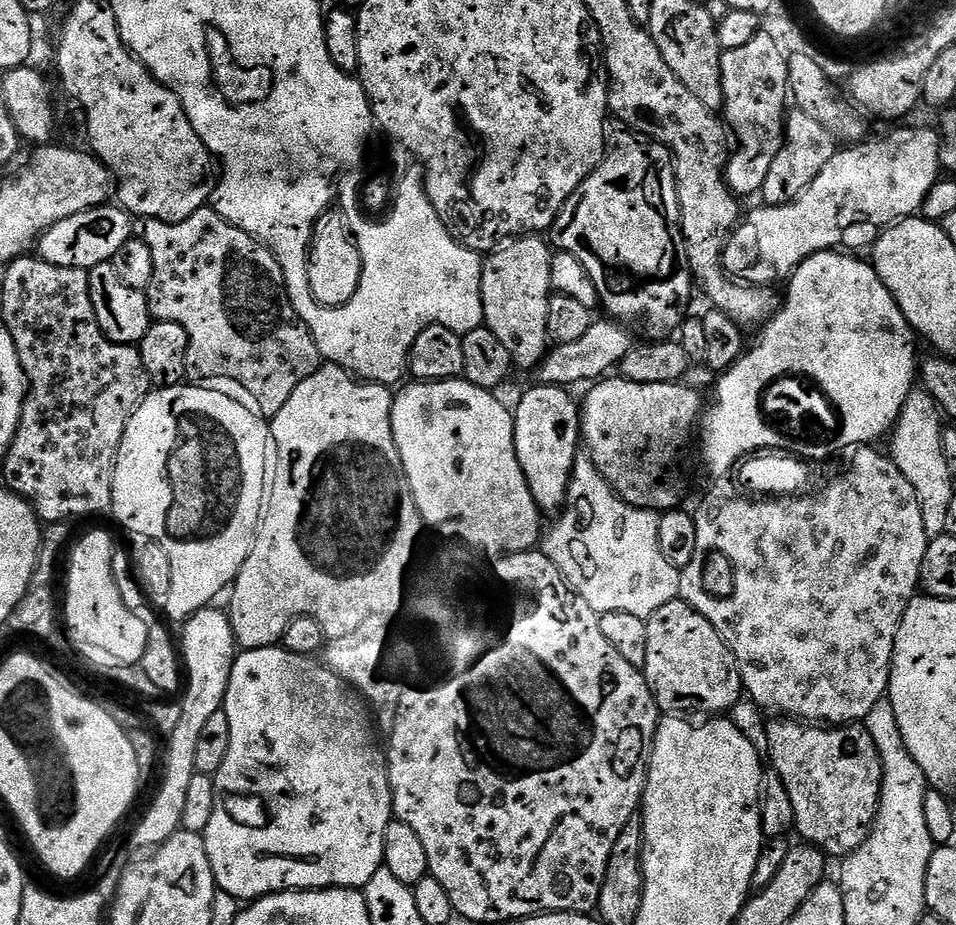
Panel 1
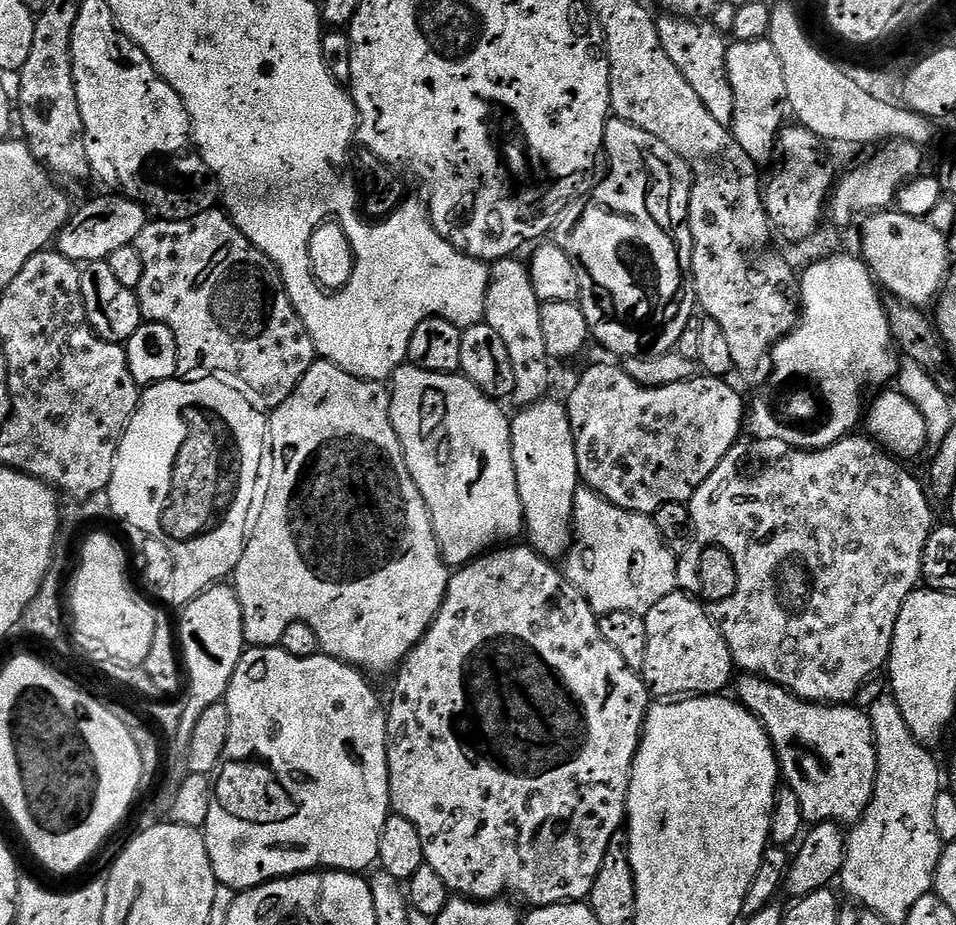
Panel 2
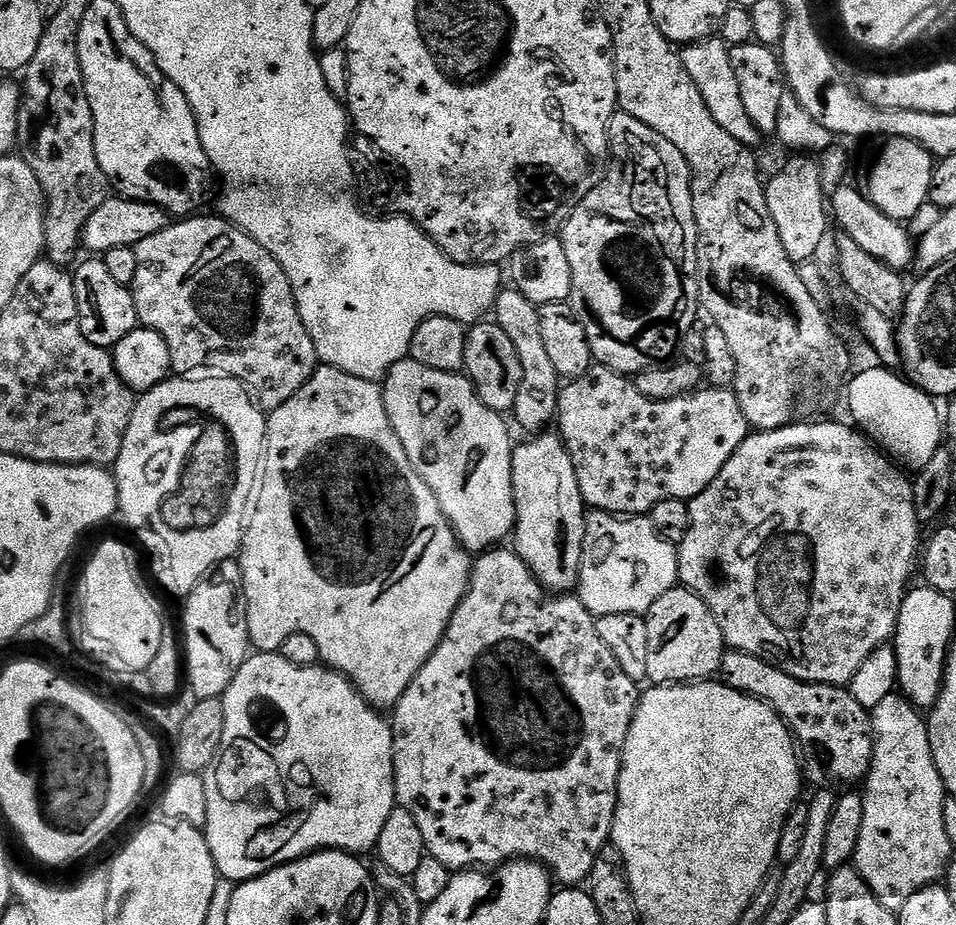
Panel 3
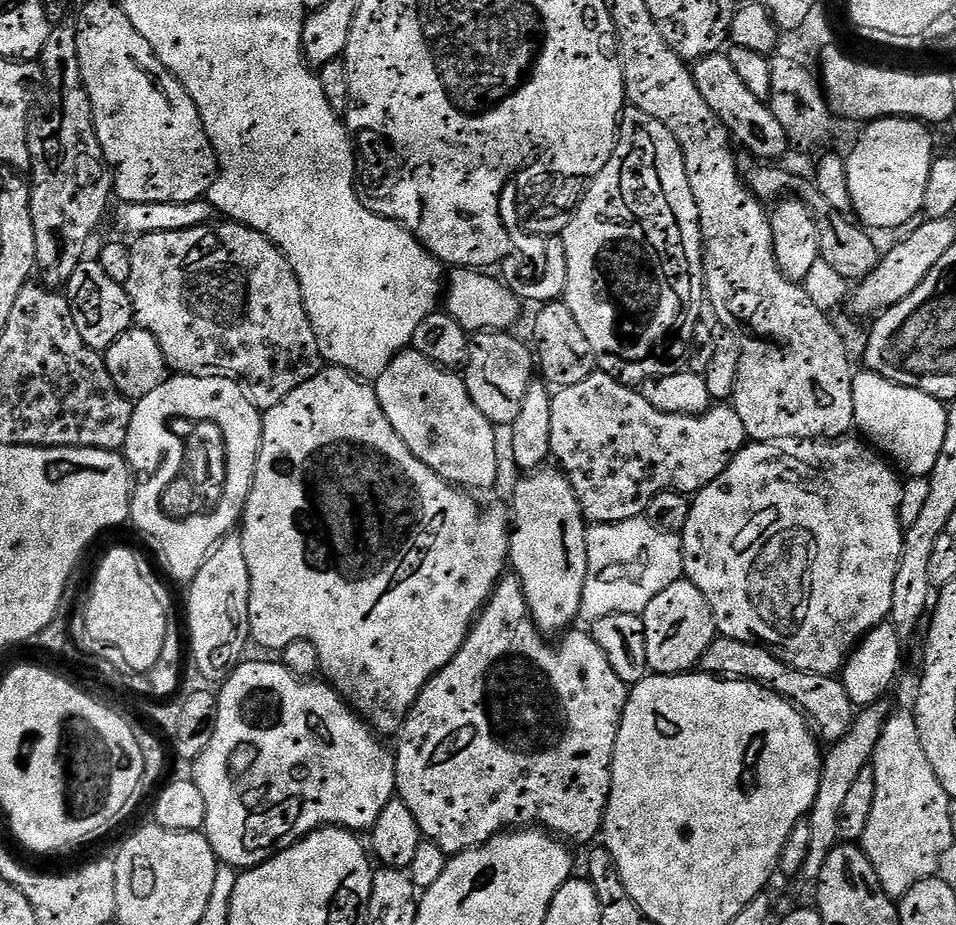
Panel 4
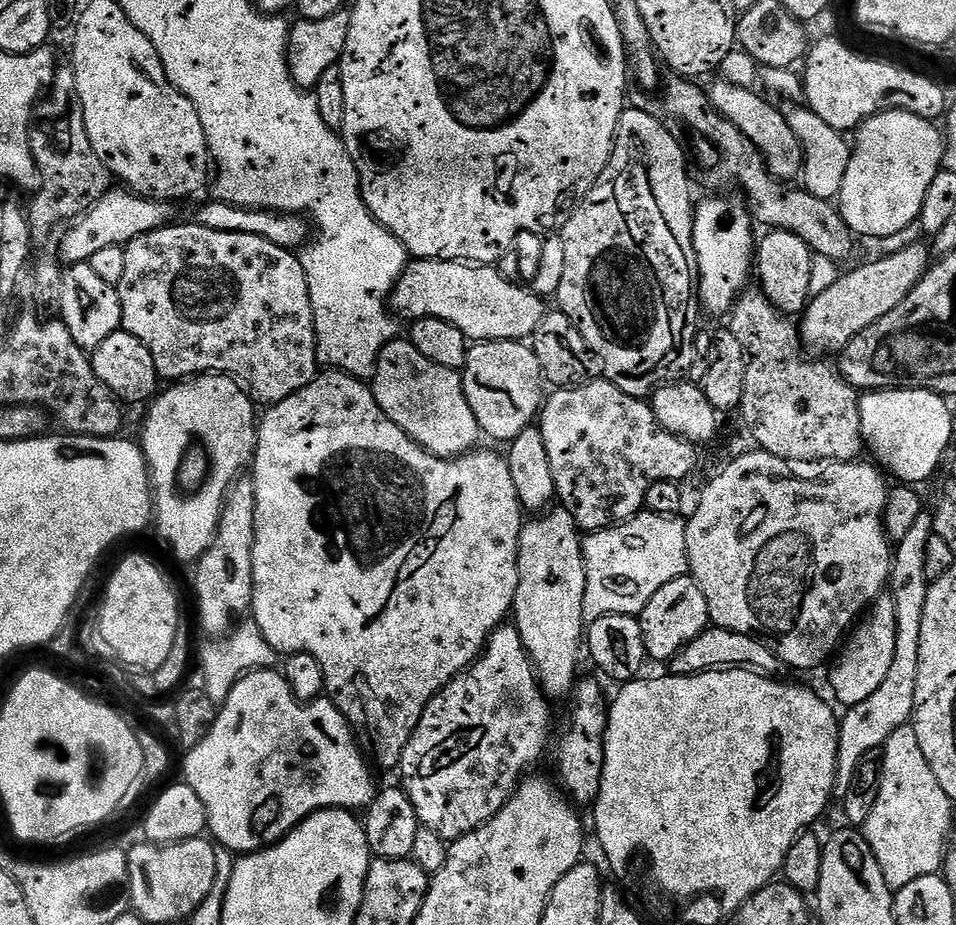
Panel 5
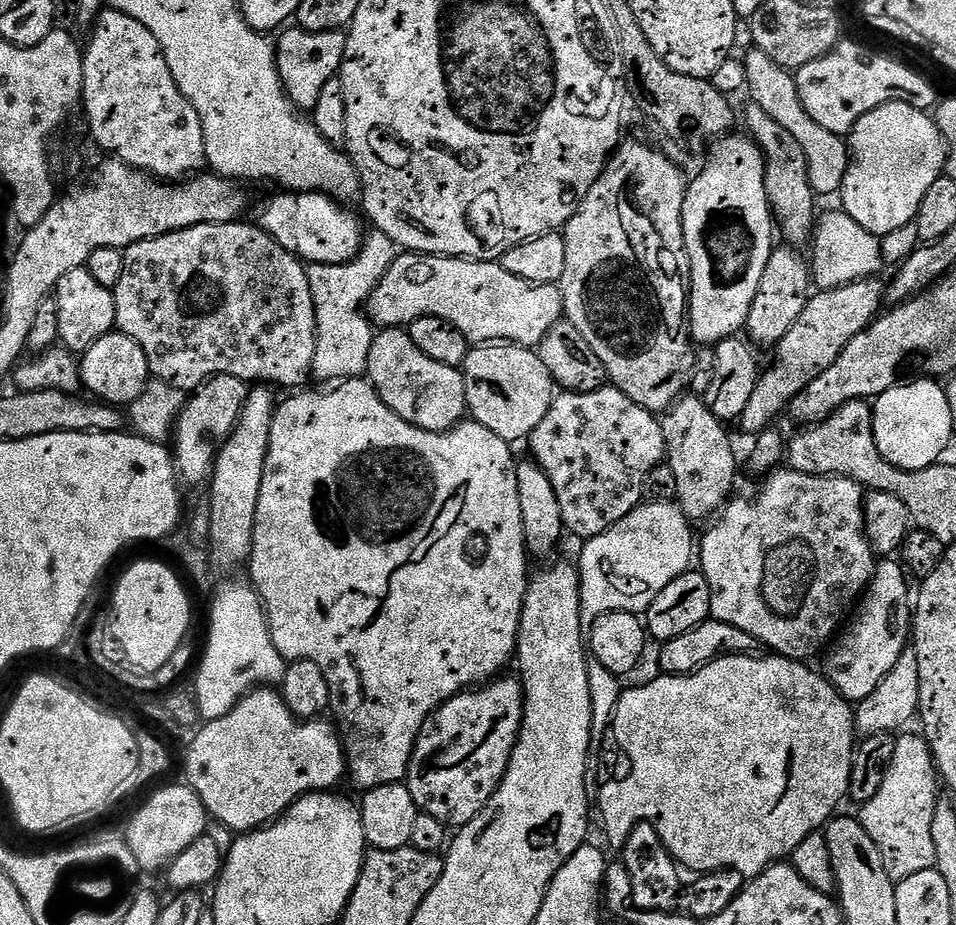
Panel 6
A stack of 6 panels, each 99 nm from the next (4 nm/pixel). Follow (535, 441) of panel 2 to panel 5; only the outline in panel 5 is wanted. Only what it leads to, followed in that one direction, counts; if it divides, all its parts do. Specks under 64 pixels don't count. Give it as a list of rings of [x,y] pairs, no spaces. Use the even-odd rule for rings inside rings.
[[[553,507],[525,523],[520,529],[516,565],[520,581],[514,605],[514,627],[532,659],[545,696],[571,697],[578,683],[576,667],[586,640],[586,566],[582,533],[565,508]]]

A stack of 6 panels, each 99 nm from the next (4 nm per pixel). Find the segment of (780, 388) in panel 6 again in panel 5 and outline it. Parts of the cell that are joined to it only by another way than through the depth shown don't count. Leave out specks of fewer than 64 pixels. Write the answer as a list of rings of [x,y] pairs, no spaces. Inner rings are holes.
[[[912,244],[909,248],[902,249],[901,252],[892,252],[889,256],[882,257],[881,260],[872,260],[869,264],[860,264],[857,268],[850,269],[845,276],[838,277],[829,288],[824,288],[821,292],[819,289],[809,299],[808,306],[802,313],[804,321],[799,321],[798,324],[800,339],[805,349],[812,354],[828,354],[824,352],[843,353],[844,347],[855,336],[862,334],[862,330],[874,326],[874,322],[878,322],[886,314],[890,314],[890,310],[897,308],[911,294],[916,283],[928,271],[930,252],[925,245],[924,248],[920,244]]]

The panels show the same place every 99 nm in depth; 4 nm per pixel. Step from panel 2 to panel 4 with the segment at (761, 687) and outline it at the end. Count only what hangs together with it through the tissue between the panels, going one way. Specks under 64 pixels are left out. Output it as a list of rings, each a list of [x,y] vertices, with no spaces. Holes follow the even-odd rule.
[[[717,635],[700,659],[699,671],[710,676],[731,678],[734,680],[752,680],[777,692],[785,700],[791,700],[805,717],[810,721],[811,727],[818,730],[819,735],[825,736],[828,742],[835,742],[843,738],[852,725],[854,705],[852,699],[846,694],[843,679],[836,676],[823,676],[817,672],[800,672],[797,668],[790,668],[770,650],[750,642],[738,642],[734,638]]]

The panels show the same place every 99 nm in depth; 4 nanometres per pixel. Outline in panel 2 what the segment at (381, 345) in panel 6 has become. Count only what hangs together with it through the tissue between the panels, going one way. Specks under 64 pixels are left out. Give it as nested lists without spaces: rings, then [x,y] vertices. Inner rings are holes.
[[[405,362],[401,368],[393,374],[390,381],[390,410],[388,416],[392,420],[394,430],[398,434],[398,438],[402,442],[402,450],[404,451],[404,461],[410,470],[410,478],[414,478],[414,482],[418,486],[418,490],[422,494],[422,498],[426,502],[426,506],[432,515],[432,525],[434,526],[434,534],[436,541],[440,547],[440,555],[444,557],[446,563],[450,566],[463,566],[472,563],[478,556],[483,556],[493,550],[499,549],[501,546],[507,545],[516,535],[525,531],[524,511],[522,510],[522,502],[518,498],[518,482],[516,481],[516,471],[514,470],[514,458],[512,457],[512,425],[510,423],[509,413],[504,413],[499,403],[487,396],[481,388],[474,386],[474,382],[467,380],[462,374],[434,374],[427,372],[421,368],[415,368],[414,365]]]

